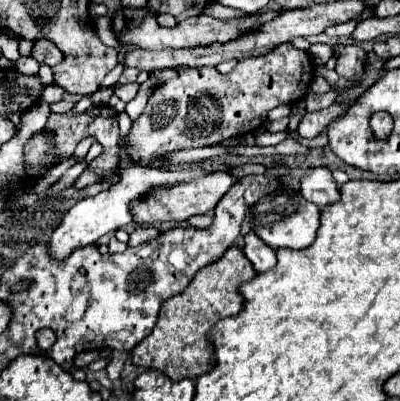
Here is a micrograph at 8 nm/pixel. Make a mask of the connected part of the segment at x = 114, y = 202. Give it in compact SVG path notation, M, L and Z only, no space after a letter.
M126 143L119 144L120 163L119 163L119 181L113 183L109 189L101 191L95 197L85 197L81 201L77 201L63 217L61 225L55 229L55 233L49 239L49 247L51 247L51 255L55 259L65 259L75 247L85 247L89 243L95 243L99 237L103 237L109 231L117 231L123 225L133 223L133 213L131 207L133 203L141 201L149 191L157 189L157 187L173 187L177 183L185 183L185 181L195 181L201 177L207 177L209 173L213 173L215 169L205 169L199 163L193 165L177 165L177 167L169 167L169 169L155 169L155 167L141 167L137 163L133 163L127 153L128 146Z

